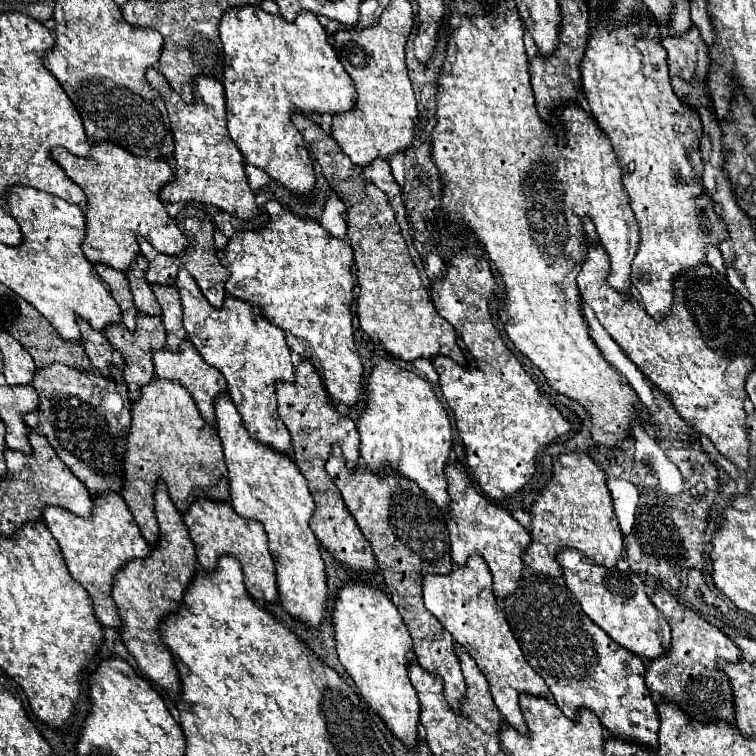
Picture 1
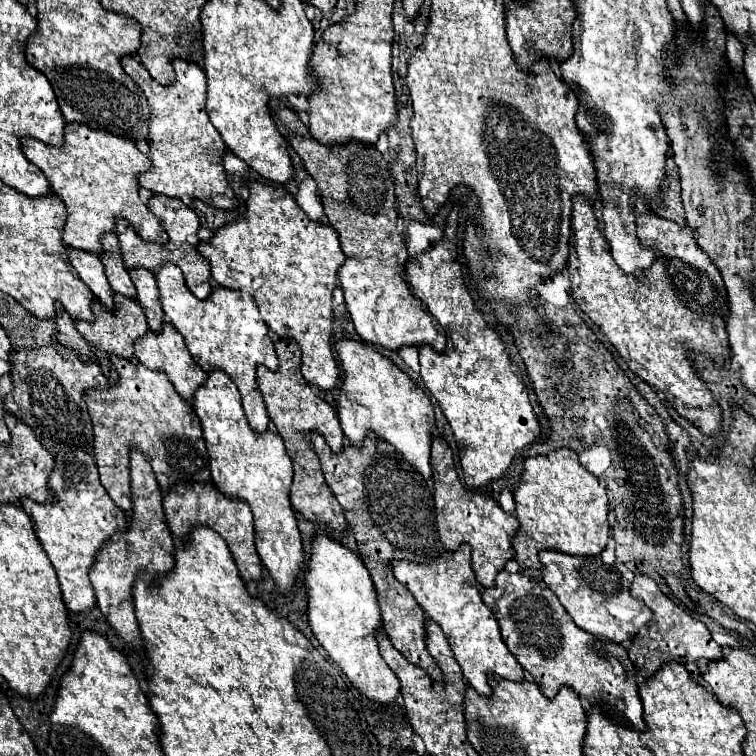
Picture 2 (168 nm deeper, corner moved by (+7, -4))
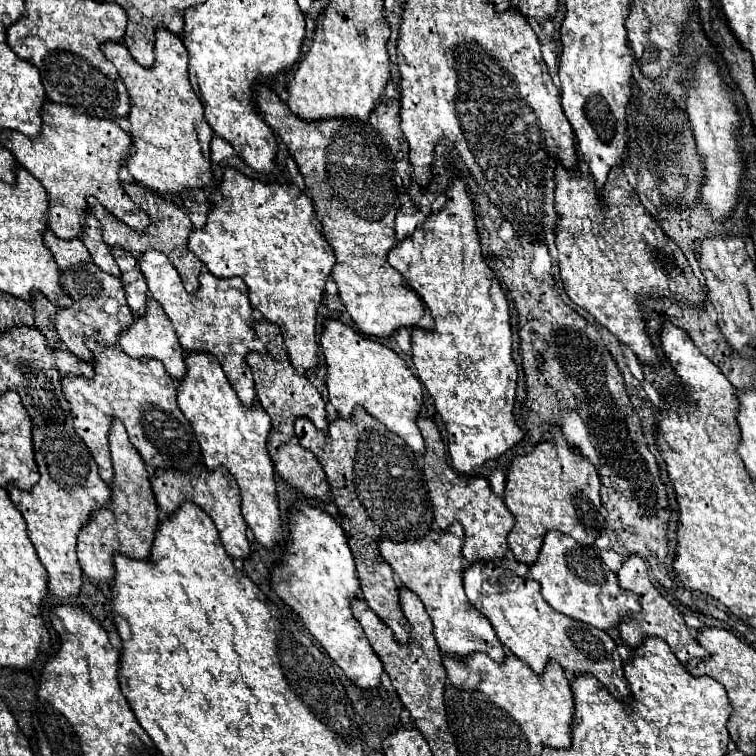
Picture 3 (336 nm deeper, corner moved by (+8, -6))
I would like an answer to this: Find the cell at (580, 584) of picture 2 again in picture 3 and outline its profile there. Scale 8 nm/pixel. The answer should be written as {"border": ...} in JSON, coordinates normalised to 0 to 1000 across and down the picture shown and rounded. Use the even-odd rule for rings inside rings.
{"border":[[[726,702],[726,708],[721,708],[713,739],[700,750],[700,763],[713,769],[718,792],[734,808],[798,835],[819,829],[824,819],[848,808],[840,784],[824,782],[819,776],[816,761],[798,745],[784,724],[771,724],[755,710],[737,702]]]}

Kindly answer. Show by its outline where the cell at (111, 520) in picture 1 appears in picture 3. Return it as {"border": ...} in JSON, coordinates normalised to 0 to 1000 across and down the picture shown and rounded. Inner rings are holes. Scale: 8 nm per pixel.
{"border":[[[62,560],[62,565],[44,565],[46,610],[54,634],[41,649],[28,649],[12,642],[12,657],[36,689],[41,718],[65,758],[65,782],[81,792],[102,790],[110,774],[110,755],[104,750],[99,724],[102,710],[126,676],[142,671],[147,647],[131,634],[128,612],[118,591],[104,581],[97,560]]]}

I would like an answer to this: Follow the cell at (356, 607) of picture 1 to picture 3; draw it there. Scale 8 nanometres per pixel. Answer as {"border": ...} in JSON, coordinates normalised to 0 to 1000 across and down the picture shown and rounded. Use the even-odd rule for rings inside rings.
{"border":[[[409,668],[388,671],[382,700],[385,716],[374,747],[369,747],[358,763],[361,782],[398,816],[409,837],[470,906],[480,911],[501,909],[504,893],[509,890],[507,880],[488,856],[478,827],[464,808],[464,795],[475,792],[478,771],[454,700],[438,681]]]}

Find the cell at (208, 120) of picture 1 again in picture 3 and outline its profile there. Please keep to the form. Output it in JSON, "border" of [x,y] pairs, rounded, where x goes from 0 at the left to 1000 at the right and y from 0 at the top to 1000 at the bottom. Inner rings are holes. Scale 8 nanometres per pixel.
{"border":[[[208,36],[208,52],[205,52],[205,86],[200,91],[187,89],[173,78],[173,70],[163,57],[136,57],[134,67],[139,75],[152,86],[157,94],[160,104],[165,107],[171,118],[171,131],[173,131],[173,187],[176,187],[176,200],[168,210],[168,224],[176,231],[176,237],[194,250],[202,250],[205,255],[242,255],[253,250],[271,250],[282,245],[282,231],[279,231],[279,184],[282,184],[282,171],[274,165],[269,155],[269,139],[263,128],[258,126],[253,110],[250,110],[250,73],[247,65],[242,62],[239,52],[231,49],[229,44],[221,44],[218,36]]]}

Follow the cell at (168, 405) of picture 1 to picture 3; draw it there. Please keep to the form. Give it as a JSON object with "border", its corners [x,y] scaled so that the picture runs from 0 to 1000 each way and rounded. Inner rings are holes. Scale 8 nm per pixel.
{"border":[[[112,448],[115,459],[126,470],[126,499],[83,499],[83,520],[94,536],[94,552],[102,575],[120,594],[126,612],[131,615],[134,634],[149,639],[149,612],[144,599],[144,567],[149,554],[160,554],[176,591],[189,604],[194,623],[242,623],[247,626],[266,612],[266,591],[255,573],[253,560],[234,536],[234,515],[221,496],[216,480],[205,475],[176,475],[157,459],[136,459],[123,448]]]}

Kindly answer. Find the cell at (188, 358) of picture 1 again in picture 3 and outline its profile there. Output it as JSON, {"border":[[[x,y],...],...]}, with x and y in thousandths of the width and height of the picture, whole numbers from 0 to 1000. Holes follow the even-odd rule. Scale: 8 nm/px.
{"border":[[[197,396],[197,401],[194,401],[194,417],[179,419],[179,427],[160,443],[157,456],[171,472],[179,472],[179,475],[189,475],[189,472],[210,475],[218,483],[218,491],[224,493],[224,499],[229,504],[239,504],[242,496],[247,493],[247,480],[245,480],[247,470],[245,470],[242,459],[234,451],[234,440],[229,435],[229,427],[224,425],[224,419],[213,409],[213,403],[205,401],[202,396]]]}

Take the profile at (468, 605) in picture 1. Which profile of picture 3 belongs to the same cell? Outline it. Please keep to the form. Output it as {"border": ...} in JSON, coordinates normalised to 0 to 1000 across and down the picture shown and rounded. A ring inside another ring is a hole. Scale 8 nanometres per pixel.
{"border":[[[599,692],[594,702],[570,702],[560,713],[549,716],[538,713],[533,718],[520,718],[515,713],[504,713],[501,726],[533,776],[546,782],[560,795],[573,821],[575,845],[583,864],[599,866],[602,872],[620,872],[620,866],[626,864],[644,864],[652,874],[663,877],[671,869],[665,853],[660,851],[647,819],[620,798],[612,779],[612,718],[612,697],[607,692]]]}

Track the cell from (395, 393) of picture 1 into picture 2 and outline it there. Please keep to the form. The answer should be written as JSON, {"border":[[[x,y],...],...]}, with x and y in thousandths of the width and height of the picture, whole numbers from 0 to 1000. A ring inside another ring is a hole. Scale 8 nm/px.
{"border":[[[452,448],[442,456],[452,483],[452,509],[447,525],[447,557],[466,589],[476,589],[484,570],[495,570],[569,634],[569,586],[574,578],[574,541],[569,525],[513,472],[479,451]]]}

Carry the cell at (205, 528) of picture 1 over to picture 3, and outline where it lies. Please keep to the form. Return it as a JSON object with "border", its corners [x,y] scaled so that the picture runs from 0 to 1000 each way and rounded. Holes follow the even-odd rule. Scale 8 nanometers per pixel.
{"border":[[[269,615],[255,618],[247,628],[237,628],[237,623],[208,623],[205,631],[200,634],[200,644],[202,644],[208,668],[216,676],[216,681],[231,679],[237,673],[237,668],[242,668],[245,663],[258,665],[282,687],[300,734],[306,739],[319,739],[319,742],[327,739],[327,734],[332,731],[329,713],[327,713],[327,692],[319,681],[316,644],[303,623],[298,623],[298,620],[274,623]]]}

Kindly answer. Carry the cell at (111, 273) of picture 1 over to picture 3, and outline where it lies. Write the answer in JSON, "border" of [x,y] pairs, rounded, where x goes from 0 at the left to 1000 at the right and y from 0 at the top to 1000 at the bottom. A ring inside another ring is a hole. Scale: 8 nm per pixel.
{"border":[[[65,303],[60,306],[57,313],[60,313],[60,324],[70,335],[81,358],[89,358],[91,353],[104,353],[110,348],[120,348],[120,337],[118,337],[118,332],[115,332],[115,327],[110,324],[107,316],[86,319],[86,316],[73,313]]]}

